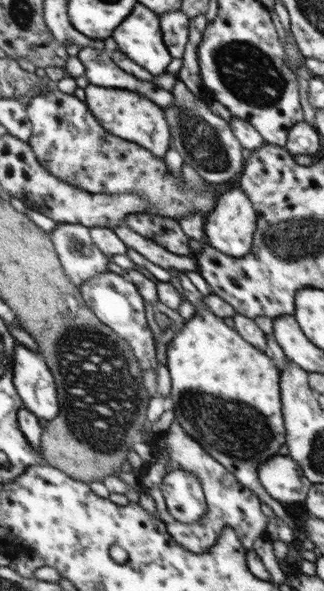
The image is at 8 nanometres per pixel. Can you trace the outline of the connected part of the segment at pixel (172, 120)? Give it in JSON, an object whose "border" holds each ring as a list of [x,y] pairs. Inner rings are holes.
{"border":[[[179,77],[171,92],[176,103],[163,109],[166,110],[167,123],[171,129],[171,145],[174,145],[183,161],[196,169],[207,183],[224,183],[242,173],[246,161],[242,156],[243,145],[234,136],[229,123],[214,114],[201,98],[188,91]]]}

